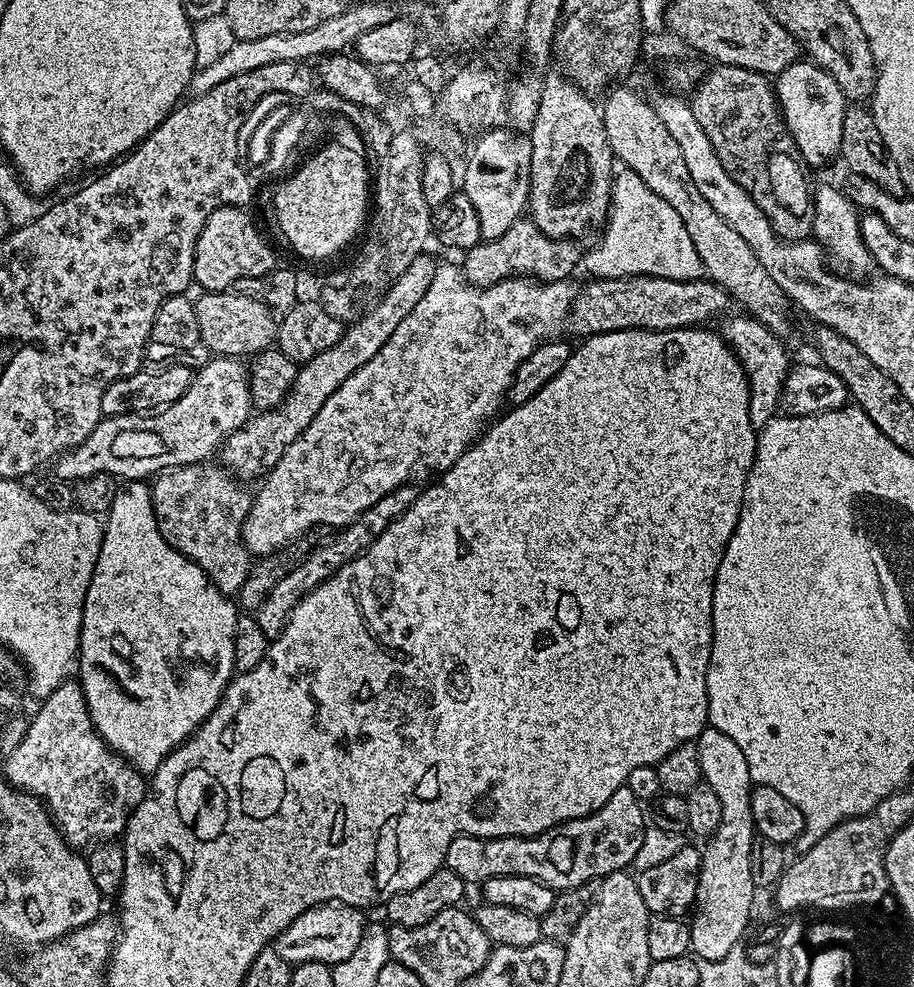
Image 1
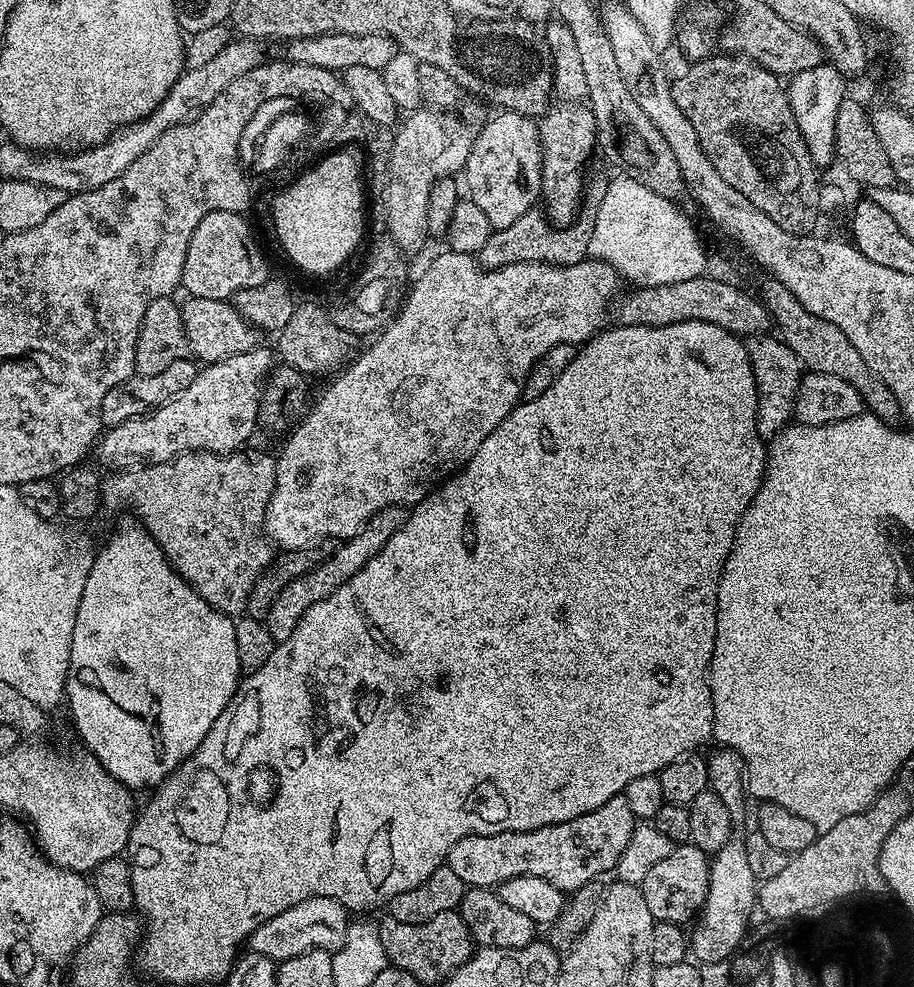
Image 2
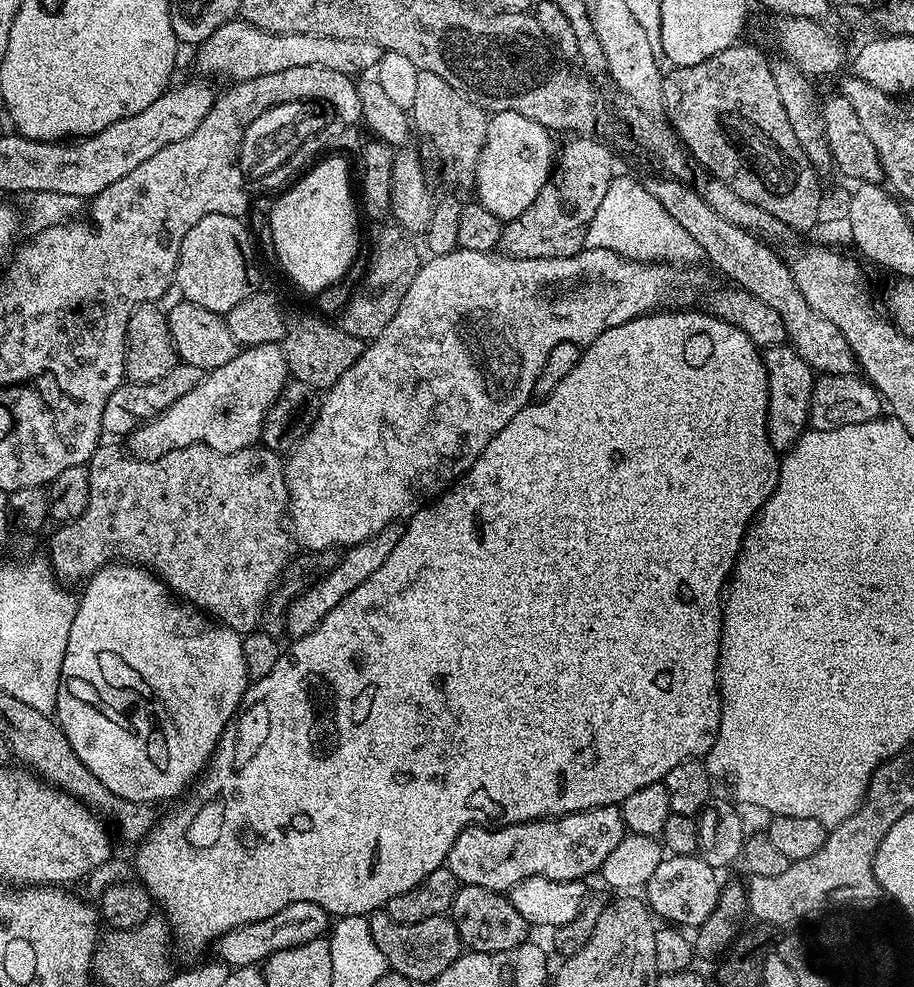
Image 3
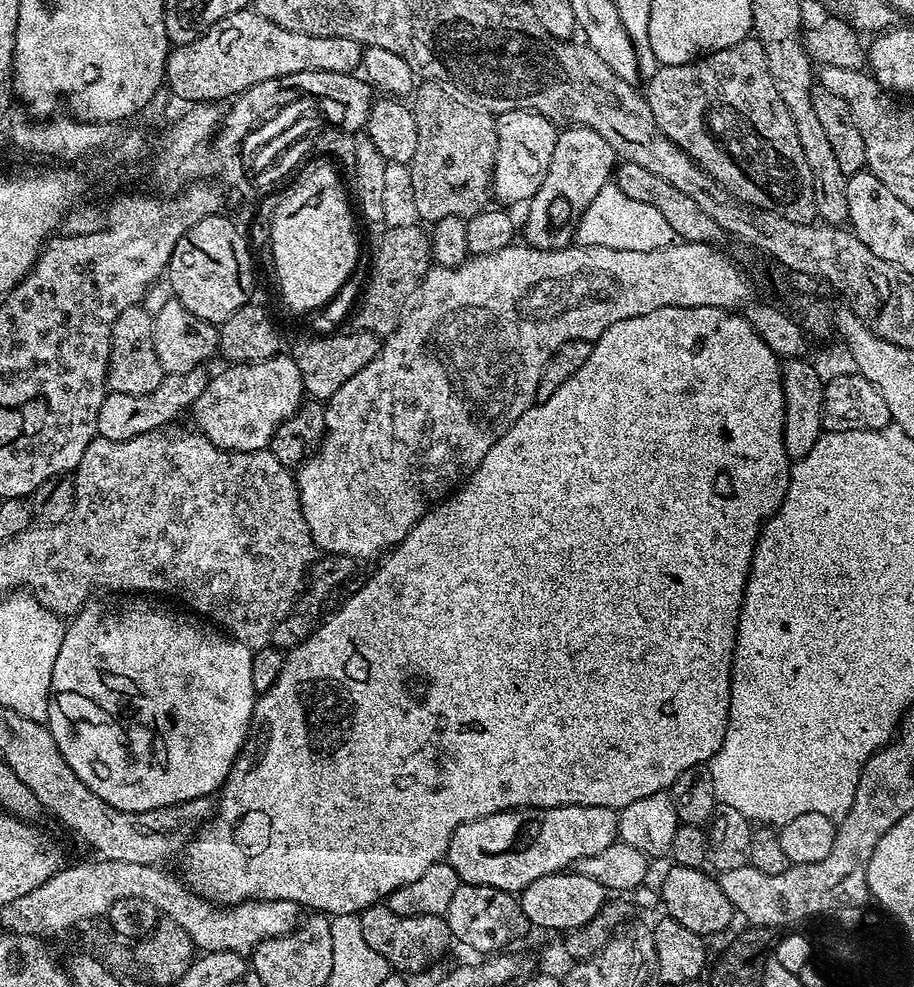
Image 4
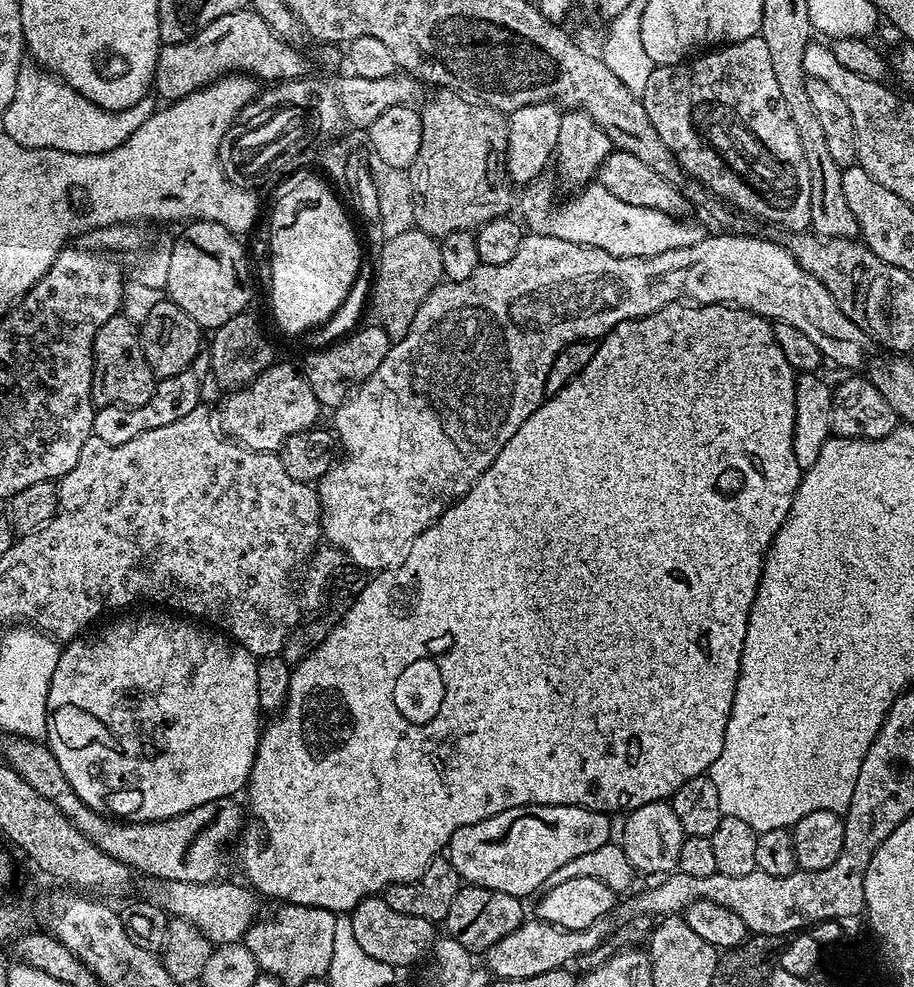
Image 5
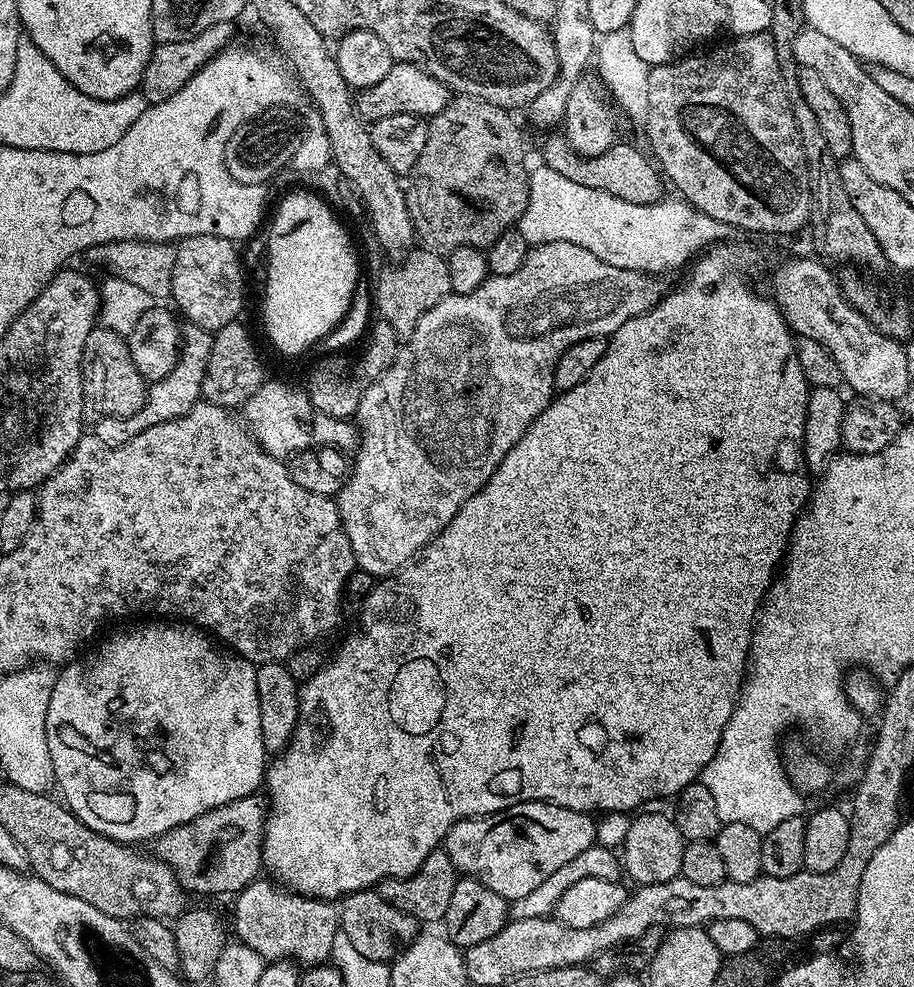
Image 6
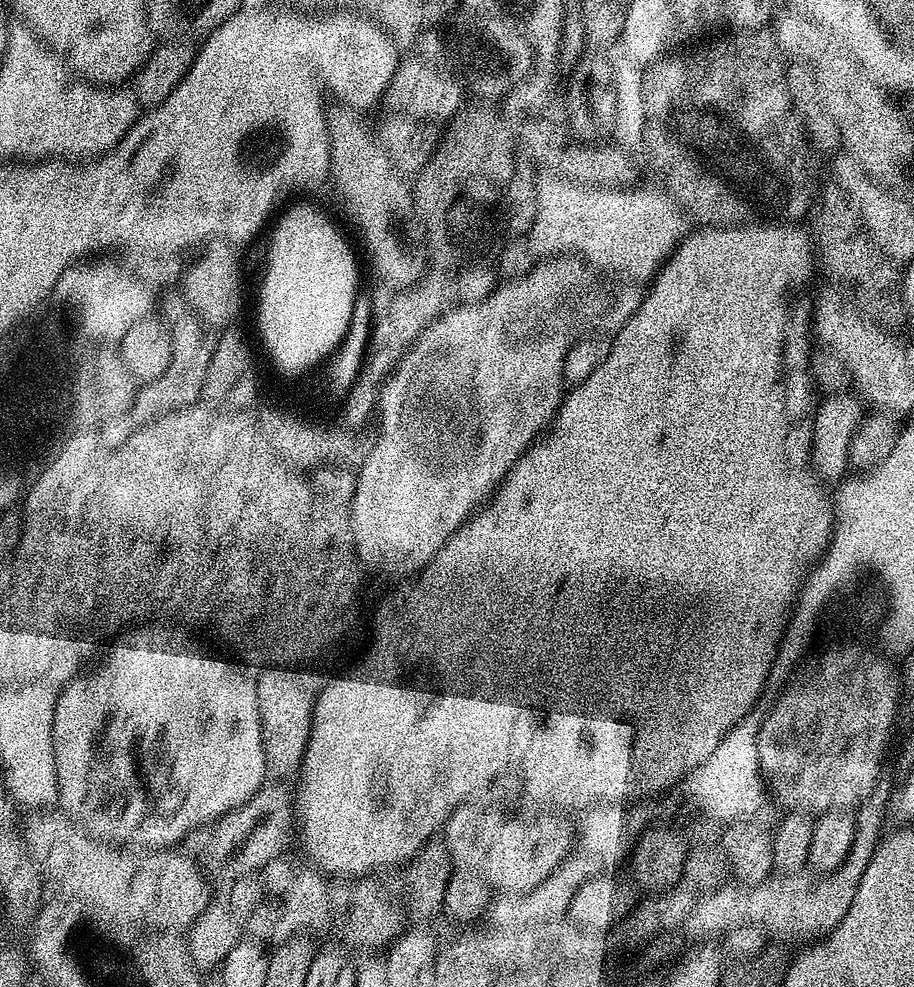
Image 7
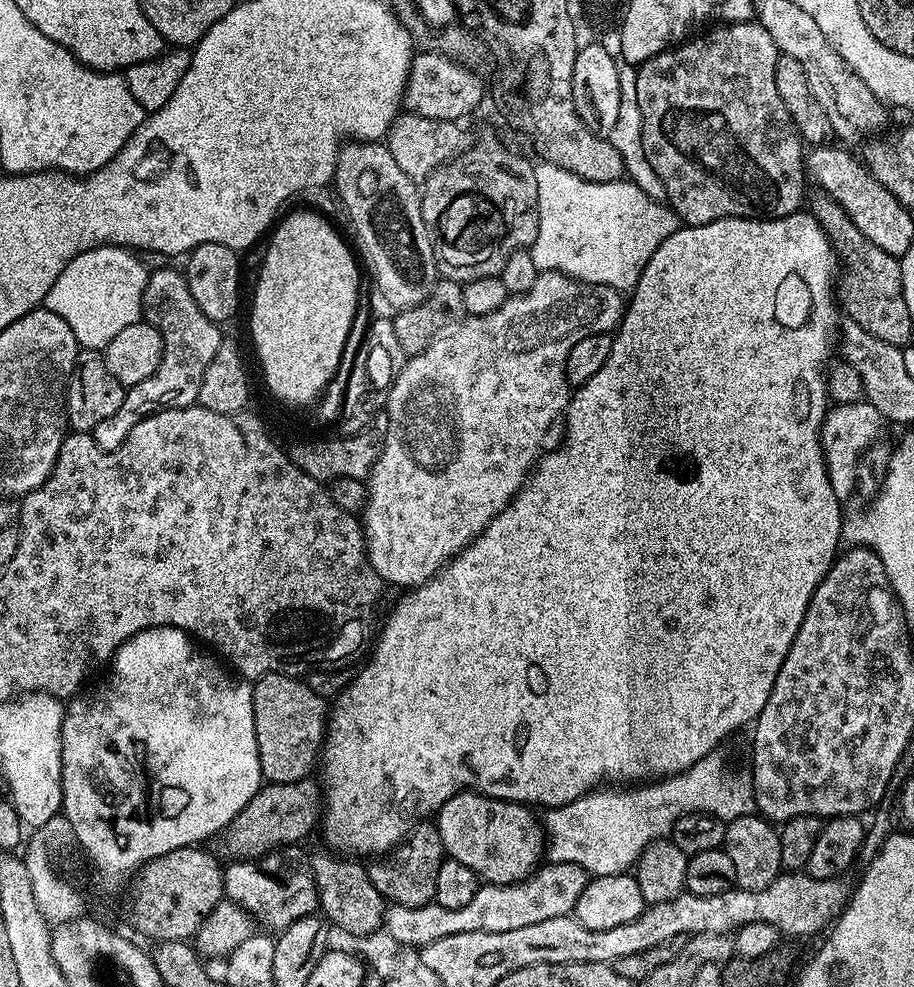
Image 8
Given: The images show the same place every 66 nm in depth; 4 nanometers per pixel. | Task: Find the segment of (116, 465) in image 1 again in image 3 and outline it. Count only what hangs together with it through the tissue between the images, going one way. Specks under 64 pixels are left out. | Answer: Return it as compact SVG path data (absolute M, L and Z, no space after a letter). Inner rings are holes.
M259 344L256 348L237 351L236 356L230 358L230 362L226 362L226 366L211 369L201 378L198 386L190 390L190 394L178 398L178 402L174 402L174 406L167 408L161 416L156 416L135 428L127 437L127 451L140 460L153 460L170 450L178 450L191 444L205 444L210 446L210 450L219 452L237 452L243 448L251 448L259 441L260 431L272 403L279 398L289 379L284 349L280 344Z

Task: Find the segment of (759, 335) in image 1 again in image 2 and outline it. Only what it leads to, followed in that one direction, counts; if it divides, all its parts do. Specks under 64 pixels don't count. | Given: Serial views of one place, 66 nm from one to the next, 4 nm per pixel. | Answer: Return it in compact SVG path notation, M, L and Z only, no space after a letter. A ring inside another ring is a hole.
M779 335L750 336L746 343L758 386L758 434L764 441L770 442L793 423L802 365L798 354L784 344Z

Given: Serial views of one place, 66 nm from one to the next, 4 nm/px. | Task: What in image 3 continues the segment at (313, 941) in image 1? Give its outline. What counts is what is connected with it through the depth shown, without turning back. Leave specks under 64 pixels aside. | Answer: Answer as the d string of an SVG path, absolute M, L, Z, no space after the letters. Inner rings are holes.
M294 902L286 906L286 910L278 910L278 914L270 914L270 918L262 918L258 922L244 924L241 928L230 930L225 936L215 941L214 949L221 961L229 969L251 968L263 965L278 950L290 950L294 946L302 946L311 940L321 939L329 931L330 913L327 908L314 902Z

